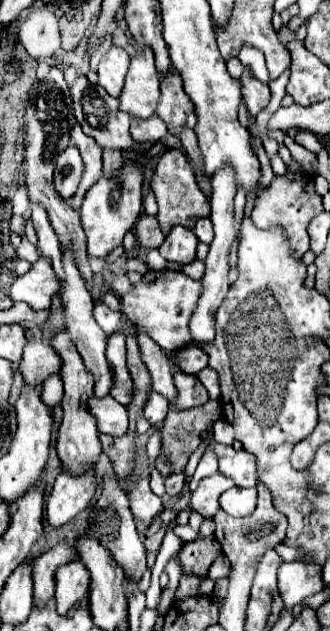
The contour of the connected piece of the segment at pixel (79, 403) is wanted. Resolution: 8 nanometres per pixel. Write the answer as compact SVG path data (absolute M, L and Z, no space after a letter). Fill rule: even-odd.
M61 332L53 338L53 348L61 356L61 380L65 384L65 396L63 396L63 422L59 426L59 438L57 438L57 454L63 462L63 468L67 472L81 472L81 464L97 464L97 458L101 454L101 442L99 442L99 430L97 430L97 418L89 412L89 398L93 396L93 374L85 368L77 348L73 348L73 340L69 340L67 332Z

